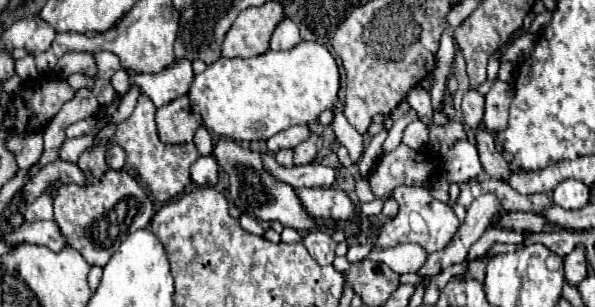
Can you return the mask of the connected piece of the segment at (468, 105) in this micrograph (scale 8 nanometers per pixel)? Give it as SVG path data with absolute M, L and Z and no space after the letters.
M469 89L463 97L463 105L461 105L461 113L463 113L463 121L465 125L469 125L471 129L477 129L477 125L481 125L481 117L483 117L483 95L477 93L477 89Z

